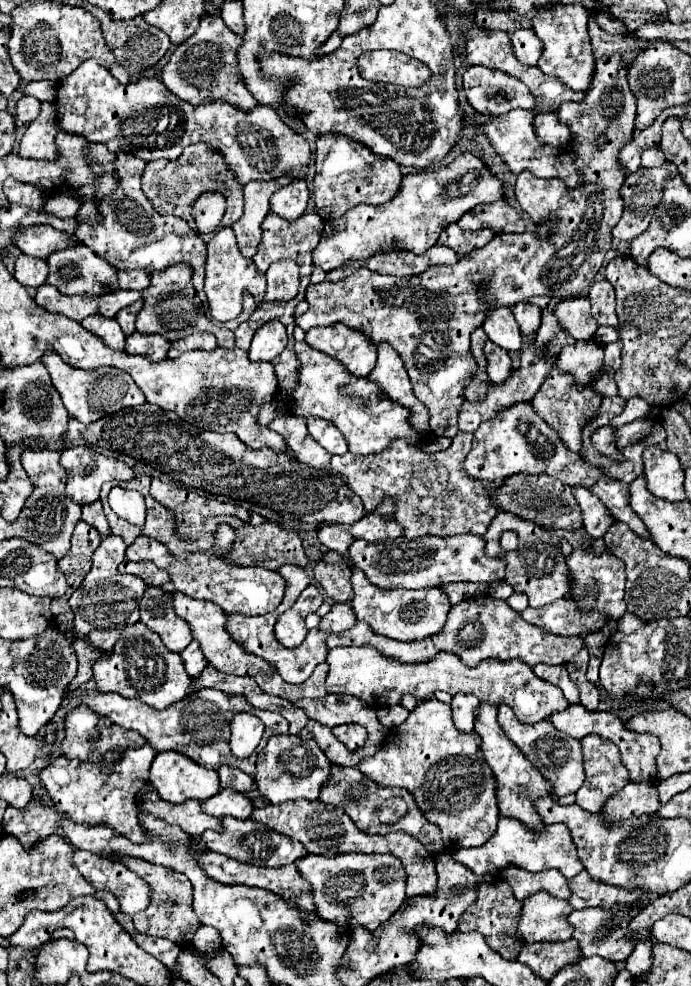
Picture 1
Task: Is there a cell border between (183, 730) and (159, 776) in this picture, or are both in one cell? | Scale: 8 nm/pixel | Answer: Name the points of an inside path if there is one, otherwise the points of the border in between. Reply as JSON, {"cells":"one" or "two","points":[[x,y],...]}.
{"cells":"two","points":[[158,753],[167,750],[180,752],[202,767],[217,771]]}

